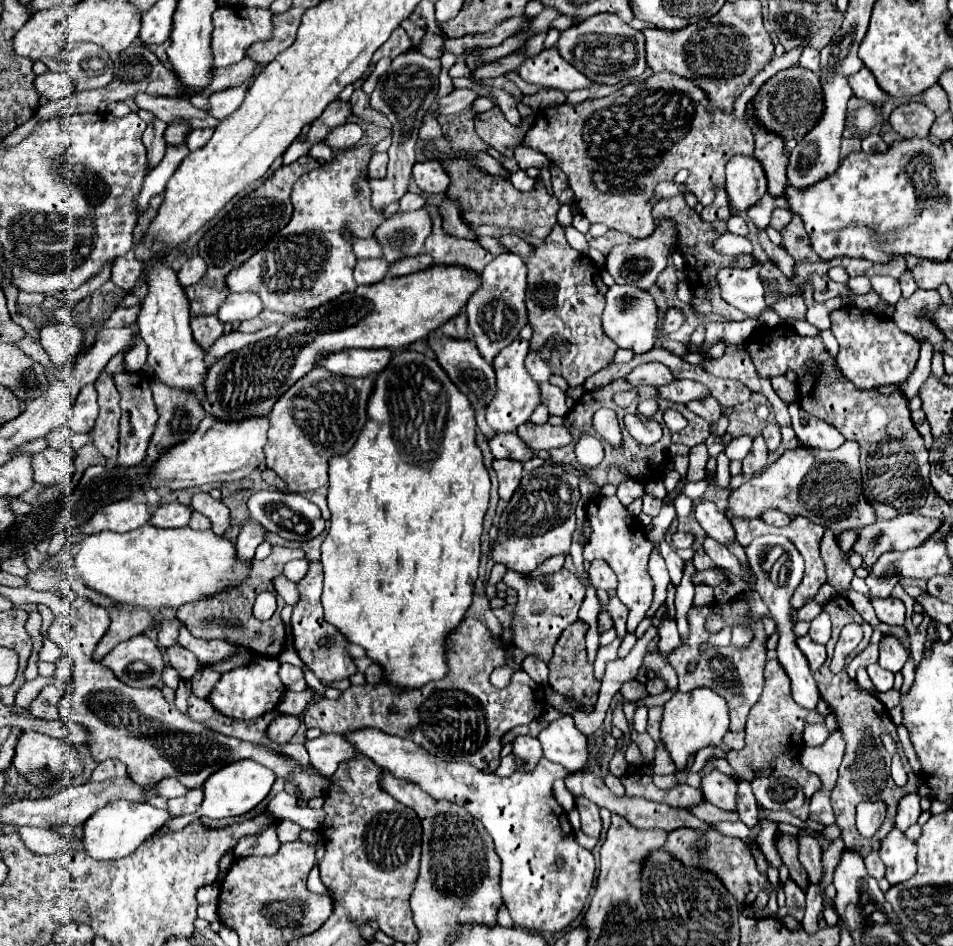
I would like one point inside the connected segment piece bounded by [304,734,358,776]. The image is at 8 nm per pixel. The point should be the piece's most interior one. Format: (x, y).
(327, 751)

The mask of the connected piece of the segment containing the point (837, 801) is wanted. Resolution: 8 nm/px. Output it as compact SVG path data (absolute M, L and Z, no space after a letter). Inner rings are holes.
M836 594L824 608L828 610L830 620L832 620L832 640L826 644L828 658L822 664L822 668L814 672L814 680L818 684L818 690L820 690L822 698L830 704L832 712L836 714L838 728L844 732L844 738L846 738L846 754L844 754L842 766L840 766L840 776L838 776L836 788L832 790L830 800L832 800L832 808L836 812L836 824L842 828L842 840L844 840L846 848L854 850L862 858L866 858L872 850L880 848L882 838L894 828L896 804L904 794L916 790L916 780L908 780L906 786L896 786L894 780L890 778L890 754L882 748L880 734L888 732L892 736L898 736L898 732L896 732L896 724L884 724L884 722L888 722L888 716L886 716L886 708L882 706L882 702L876 696L858 690L854 686L854 682L850 682L846 678L846 674L832 674L830 668L828 668L830 660L832 660L834 644L838 642L838 636L840 636L840 632L842 632L842 628L846 624L850 624L850 622L860 624L864 628L864 638L872 636L872 626L860 618L860 614L852 608L852 604L848 602L846 596ZM864 800L874 800L874 802L880 800L880 802L886 804L886 820L872 838L862 838L858 834L858 830L856 830L856 806L860 802L864 802Z

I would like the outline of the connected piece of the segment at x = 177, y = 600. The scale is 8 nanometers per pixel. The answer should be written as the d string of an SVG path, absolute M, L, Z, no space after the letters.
M142 526L128 534L118 534L104 530L100 534L88 536L78 546L76 568L82 576L84 584L92 590L112 598L118 604L132 604L142 606L148 610L162 610L162 608L180 608L190 602L208 600L218 594L224 594L244 582L250 572L250 562L242 562L236 556L236 546L226 536L216 536L212 530L192 530L190 526L184 528L156 528L156 526Z

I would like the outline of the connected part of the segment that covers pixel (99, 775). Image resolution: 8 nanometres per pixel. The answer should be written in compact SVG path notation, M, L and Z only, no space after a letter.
M104 760L96 766L94 780L106 780L106 778L124 776L124 774L126 774L126 766L120 760Z

